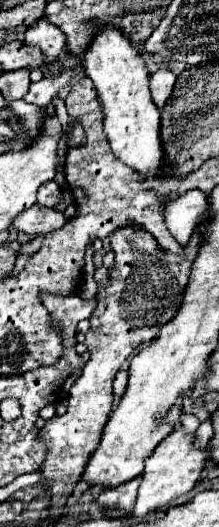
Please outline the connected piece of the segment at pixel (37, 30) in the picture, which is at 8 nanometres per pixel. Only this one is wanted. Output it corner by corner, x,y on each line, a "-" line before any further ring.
44,17
38,19
36,23
32,23
26,31
26,45
40,45
40,49
46,53
46,57
52,61
60,55
60,51
66,45
66,35
56,27
50,25
50,21
46,21

